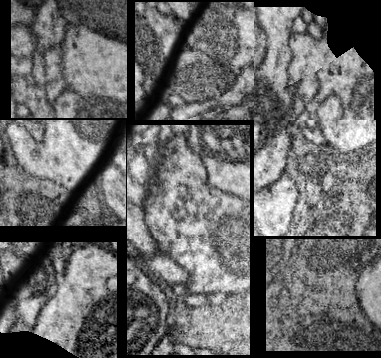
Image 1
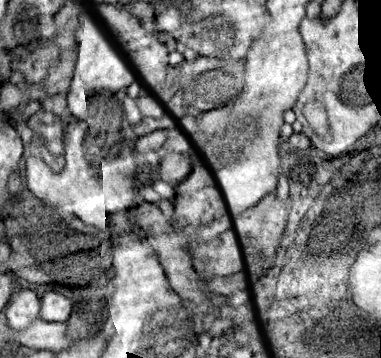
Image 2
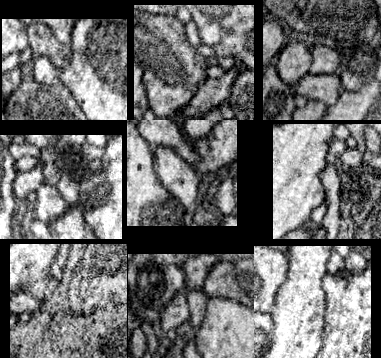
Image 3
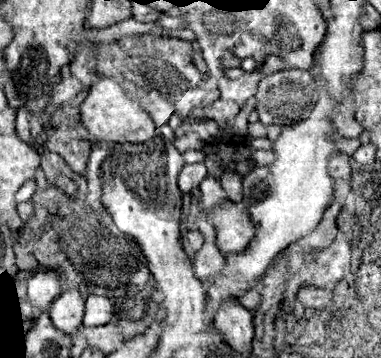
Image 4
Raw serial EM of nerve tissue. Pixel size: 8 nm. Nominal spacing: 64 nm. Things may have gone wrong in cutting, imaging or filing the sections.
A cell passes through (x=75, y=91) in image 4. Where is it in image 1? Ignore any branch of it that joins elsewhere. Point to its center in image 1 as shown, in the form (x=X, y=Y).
(x=21, y=43)

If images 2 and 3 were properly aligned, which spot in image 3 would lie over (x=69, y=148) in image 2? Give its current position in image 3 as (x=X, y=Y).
(x=74, y=41)

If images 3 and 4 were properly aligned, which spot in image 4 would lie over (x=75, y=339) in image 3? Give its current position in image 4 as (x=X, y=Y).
(x=356, y=337)

